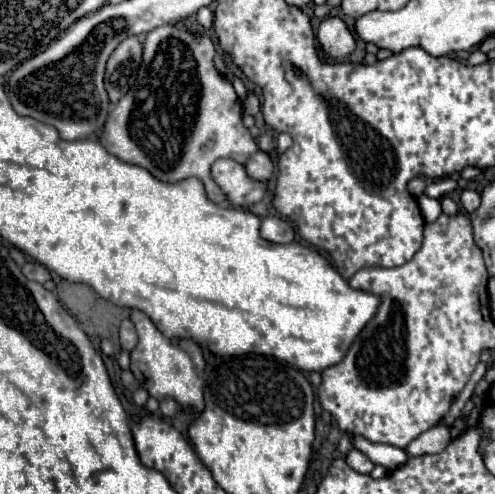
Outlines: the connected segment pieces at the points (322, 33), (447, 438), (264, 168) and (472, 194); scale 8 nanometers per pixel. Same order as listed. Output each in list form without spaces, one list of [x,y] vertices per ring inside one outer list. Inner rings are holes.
[[[339,16],[325,18],[317,30],[317,40],[331,58],[345,58],[355,50],[355,36]]]
[[[439,424],[433,426],[431,430],[423,432],[419,438],[415,438],[409,446],[407,446],[407,454],[409,456],[423,456],[423,454],[439,454],[443,452],[443,448],[447,448],[447,444],[451,442],[451,432],[447,426]]]
[[[263,150],[255,152],[249,158],[249,162],[245,164],[245,168],[247,168],[247,174],[253,180],[261,180],[261,182],[267,182],[271,178],[271,174],[273,174],[273,162],[271,162],[269,154],[263,152]]]
[[[463,190],[463,194],[461,194],[461,204],[463,204],[463,208],[467,210],[467,212],[473,212],[473,210],[477,210],[477,206],[479,206],[479,194],[475,192],[475,190]]]

